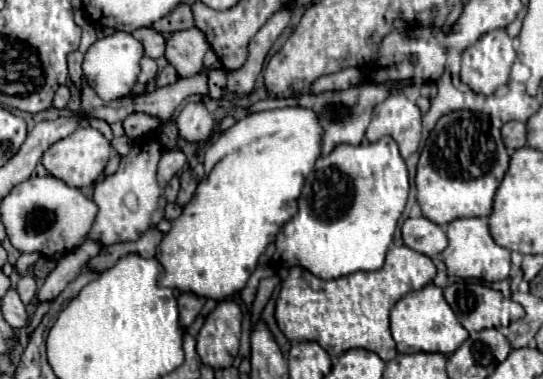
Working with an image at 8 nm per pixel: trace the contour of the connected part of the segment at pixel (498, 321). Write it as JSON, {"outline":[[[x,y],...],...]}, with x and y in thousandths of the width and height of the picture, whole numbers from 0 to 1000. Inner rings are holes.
{"outline":[[[840,741],[818,763],[818,789],[847,842],[851,863],[862,873],[888,873],[899,863],[934,863],[941,850],[963,839],[963,810],[941,786],[930,786],[921,768],[902,763],[888,747],[866,741]]]}

